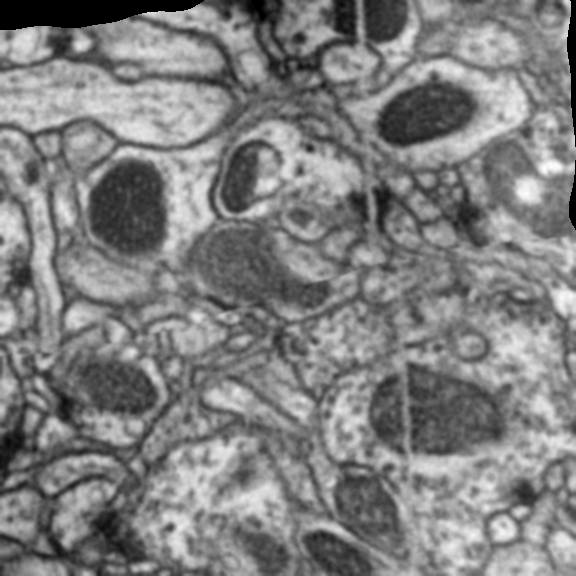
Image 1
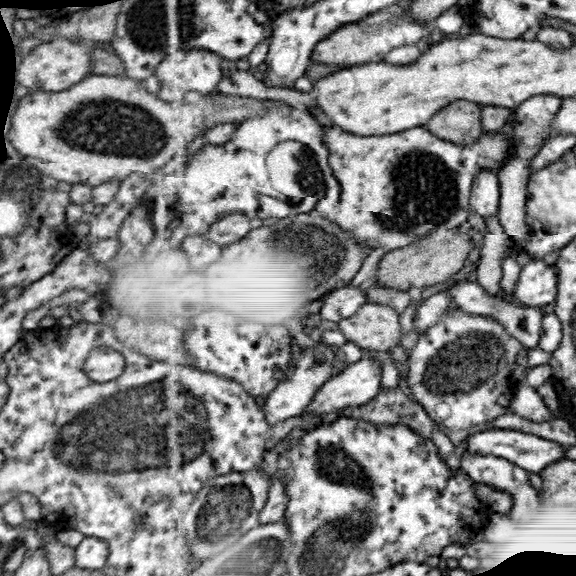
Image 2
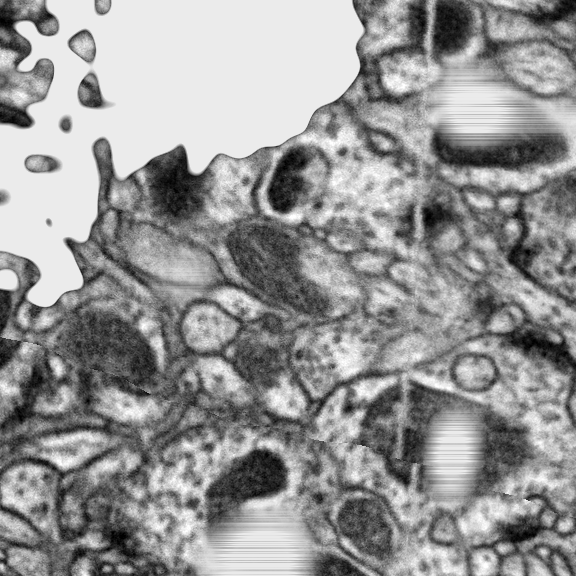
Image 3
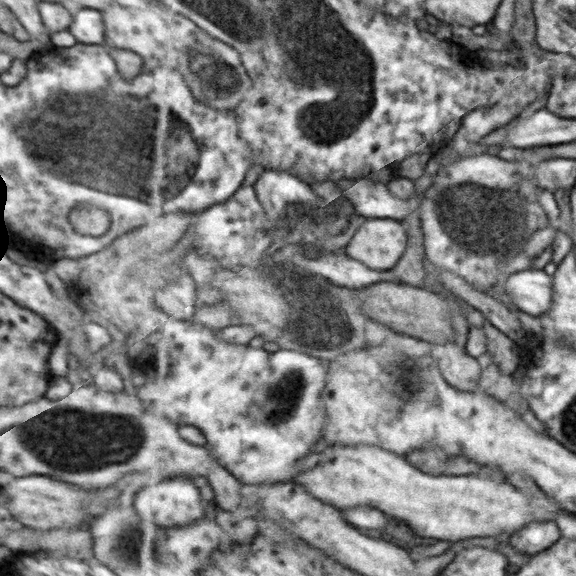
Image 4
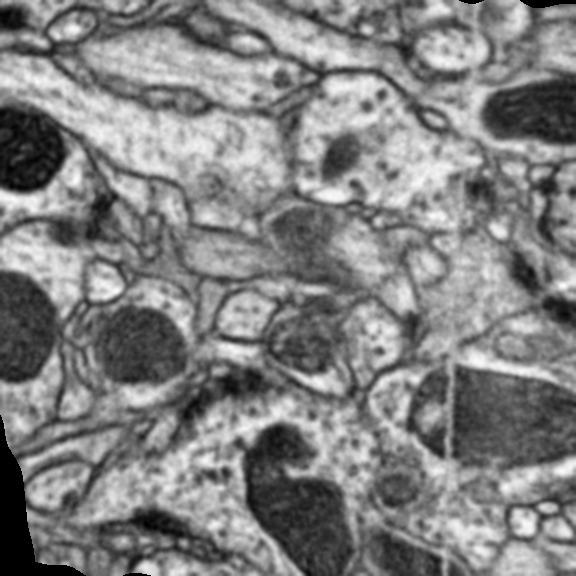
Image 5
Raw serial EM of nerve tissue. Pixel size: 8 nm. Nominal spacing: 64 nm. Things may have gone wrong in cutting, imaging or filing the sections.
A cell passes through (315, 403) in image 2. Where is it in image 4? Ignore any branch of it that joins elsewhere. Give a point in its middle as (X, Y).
(372, 199)

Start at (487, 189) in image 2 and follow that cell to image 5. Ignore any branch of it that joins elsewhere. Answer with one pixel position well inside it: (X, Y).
(169, 202)

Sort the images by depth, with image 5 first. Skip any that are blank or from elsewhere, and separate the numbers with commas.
5, 4, 3, 2, 1

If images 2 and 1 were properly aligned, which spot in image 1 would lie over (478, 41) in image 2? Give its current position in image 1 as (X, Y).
(57, 65)

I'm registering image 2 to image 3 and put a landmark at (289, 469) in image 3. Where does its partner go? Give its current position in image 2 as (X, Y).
(305, 457)

